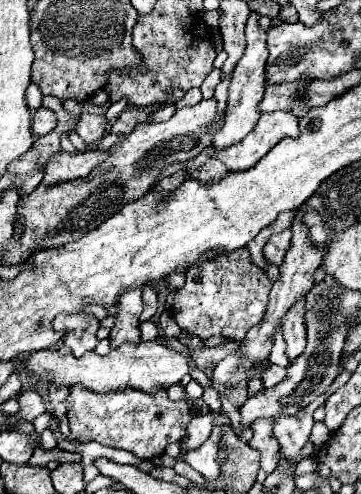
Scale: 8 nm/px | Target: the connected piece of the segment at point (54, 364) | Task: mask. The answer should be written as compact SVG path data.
M158 340L152 342L124 342L122 346L114 348L106 356L98 356L96 352L88 352L82 358L76 358L72 354L62 356L56 350L38 350L26 360L26 370L32 374L32 378L44 378L46 382L64 382L68 386L74 384L84 384L86 388L94 392L116 392L116 390L142 390L146 394L156 394L156 390L166 390L174 384L180 384L182 376L190 374L192 364L206 372L206 368L216 368L220 360L224 360L228 354L234 354L240 348L240 342L236 340L226 340L220 346L214 348L198 348L198 350L186 350L186 352L176 352L174 348L168 348L160 344Z

